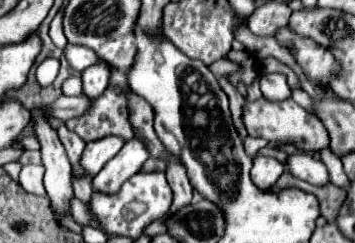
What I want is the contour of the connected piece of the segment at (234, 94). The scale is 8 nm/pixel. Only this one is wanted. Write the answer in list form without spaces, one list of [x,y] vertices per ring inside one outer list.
[[[220,76],[220,84],[222,84],[222,90],[224,90],[224,92],[228,94],[228,98],[230,98],[230,110],[232,110],[234,126],[236,126],[238,134],[240,134],[242,138],[246,138],[246,136],[248,136],[248,132],[246,132],[244,122],[242,122],[242,110],[244,110],[246,100],[244,100],[244,96],[242,96],[236,88],[230,88],[230,84],[224,80],[224,76]]]

